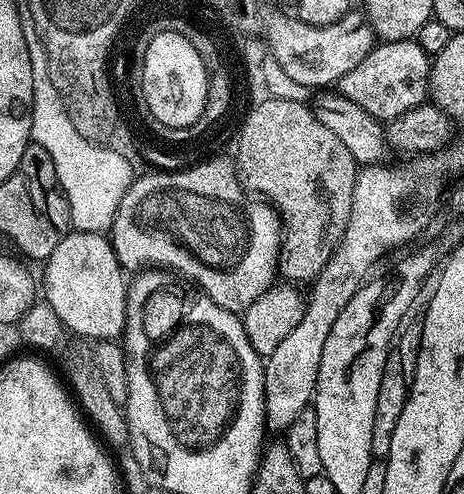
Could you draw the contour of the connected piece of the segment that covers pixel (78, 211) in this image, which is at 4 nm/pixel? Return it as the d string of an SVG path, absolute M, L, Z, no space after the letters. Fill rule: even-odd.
M29 21L23 22L22 28L24 41L28 45L28 58L32 61L30 138L33 143L40 145L40 149L44 149L44 153L48 153L48 157L52 157L52 165L56 165L58 184L62 196L68 201L71 228L88 233L109 232L114 224L116 209L120 209L120 201L124 201L124 193L128 193L130 184L136 178L136 171L130 168L125 154L88 141L78 132L76 125L72 125L72 117L68 117L64 101L56 85L52 85L52 77L48 73L48 53L44 53L40 32Z

